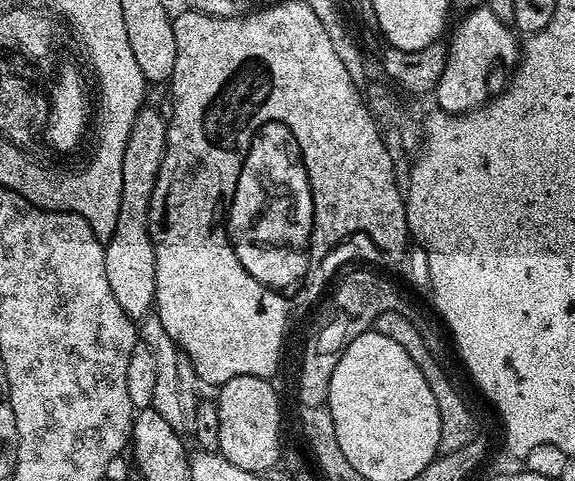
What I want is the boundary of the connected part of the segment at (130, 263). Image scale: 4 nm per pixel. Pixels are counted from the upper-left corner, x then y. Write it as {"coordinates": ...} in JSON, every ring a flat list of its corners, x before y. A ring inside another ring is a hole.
{"coordinates":[[150,107,138,108,135,123,131,127,131,135,127,135,127,147,123,151,123,187,121,188,121,202,117,212,117,220,111,226,109,241,104,242,105,266,107,267,107,283,111,283,111,295,115,295,119,307,128,317,140,319,150,316,155,305,155,251,153,240,149,234,149,204,151,195,155,191,155,179,159,175,159,167,163,163,167,131,169,130,166,118,161,118,157,109]]}

